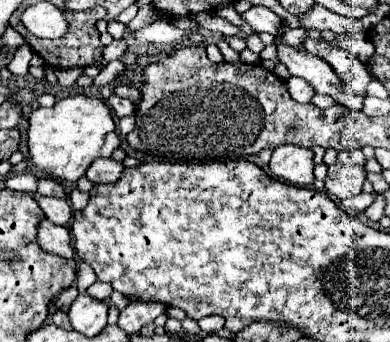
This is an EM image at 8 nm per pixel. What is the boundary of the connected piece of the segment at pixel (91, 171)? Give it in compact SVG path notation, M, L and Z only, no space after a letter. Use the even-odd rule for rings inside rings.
M98 158L88 168L86 176L92 184L106 184L106 182L112 184L112 182L118 182L122 170L124 170L122 162L114 162L112 158Z

